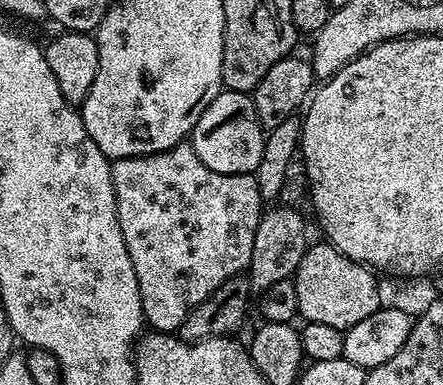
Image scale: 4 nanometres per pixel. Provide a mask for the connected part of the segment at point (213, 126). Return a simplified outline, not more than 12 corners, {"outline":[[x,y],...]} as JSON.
{"outline":[[225,89],[199,115],[195,155],[256,174],[265,133],[253,98]]}

